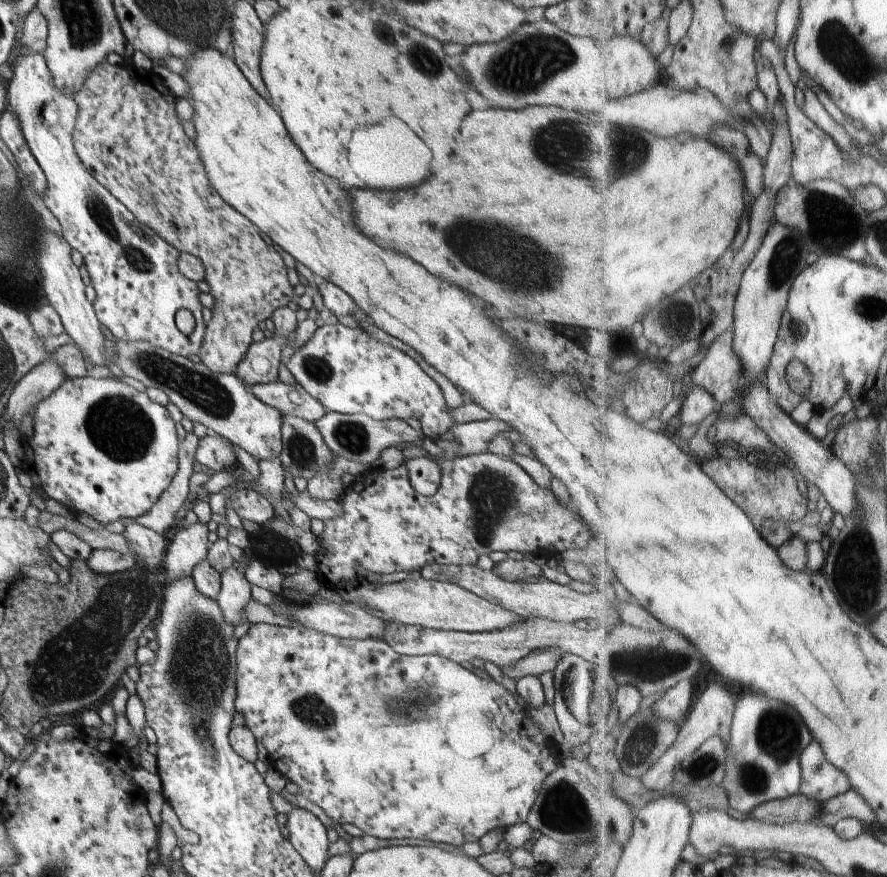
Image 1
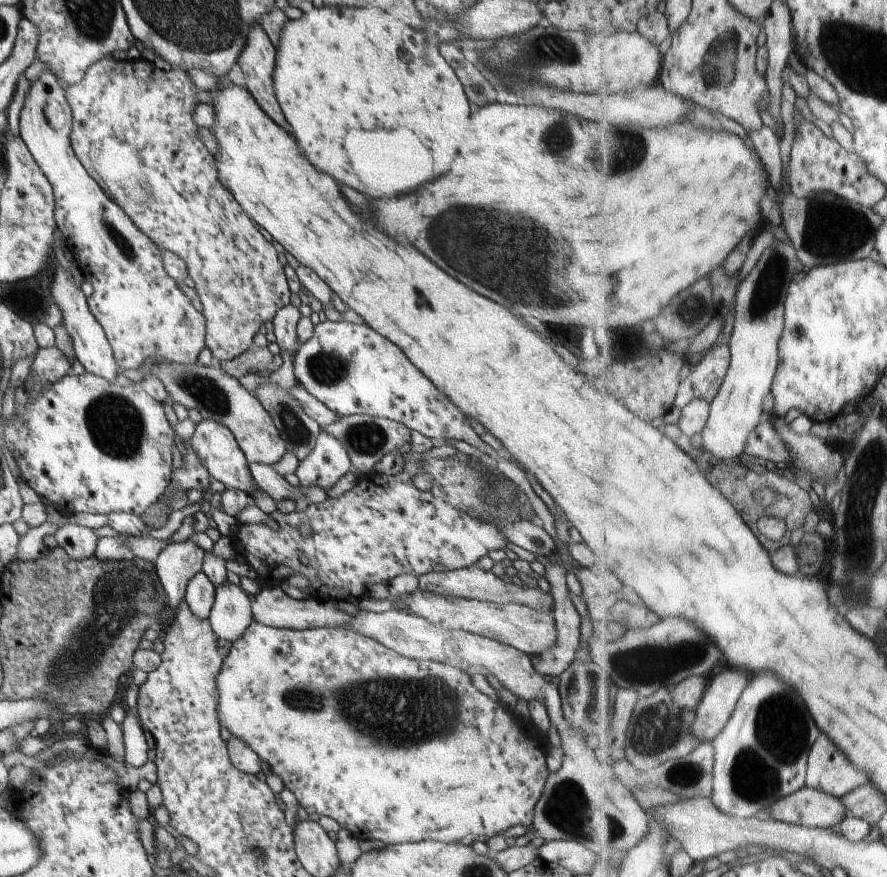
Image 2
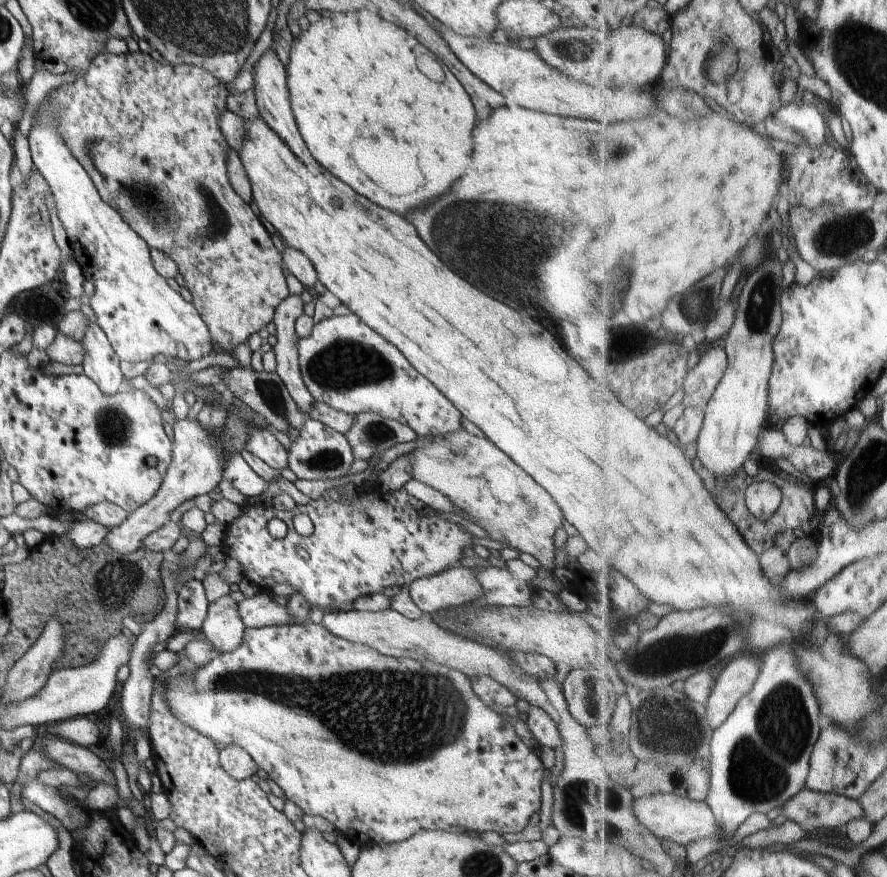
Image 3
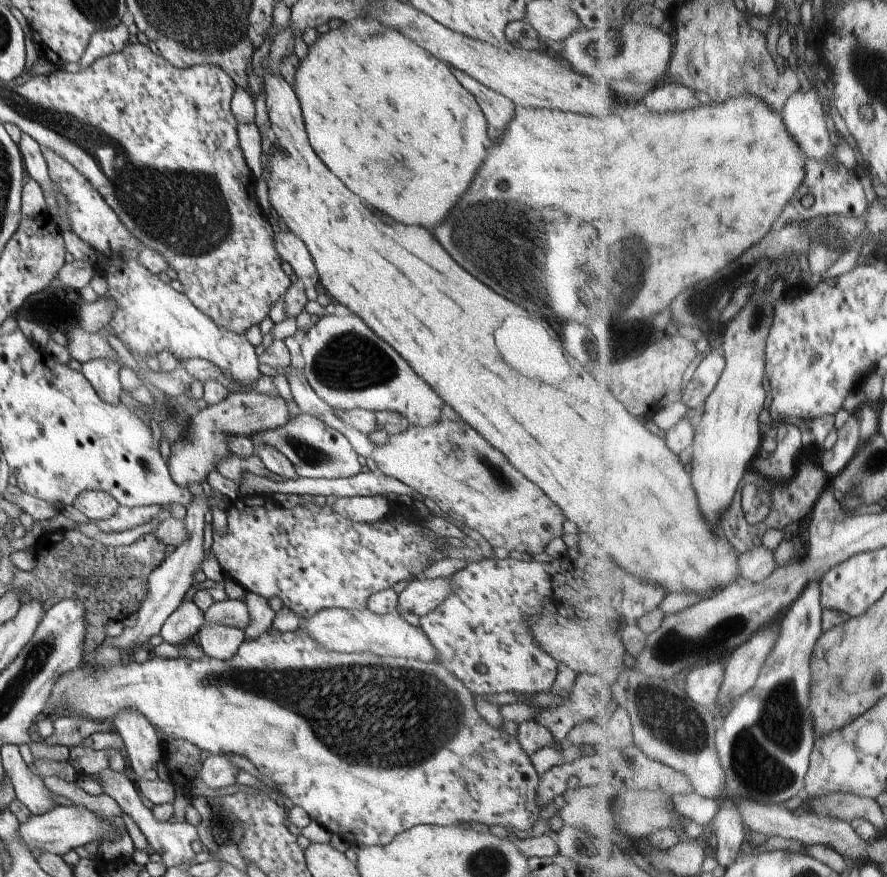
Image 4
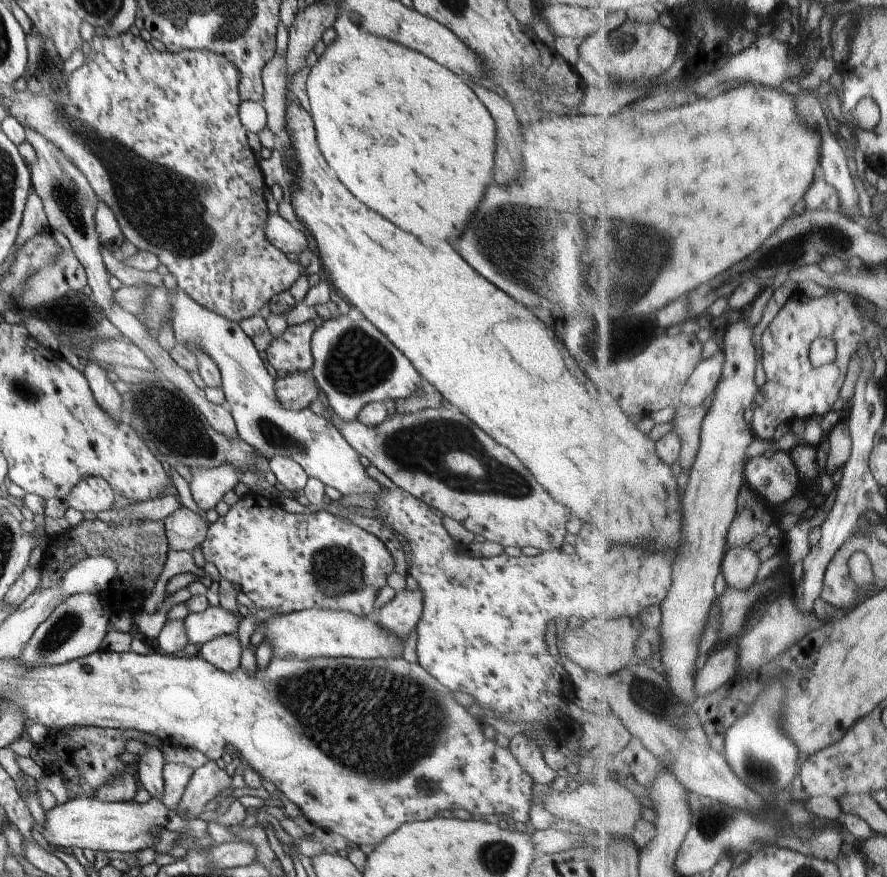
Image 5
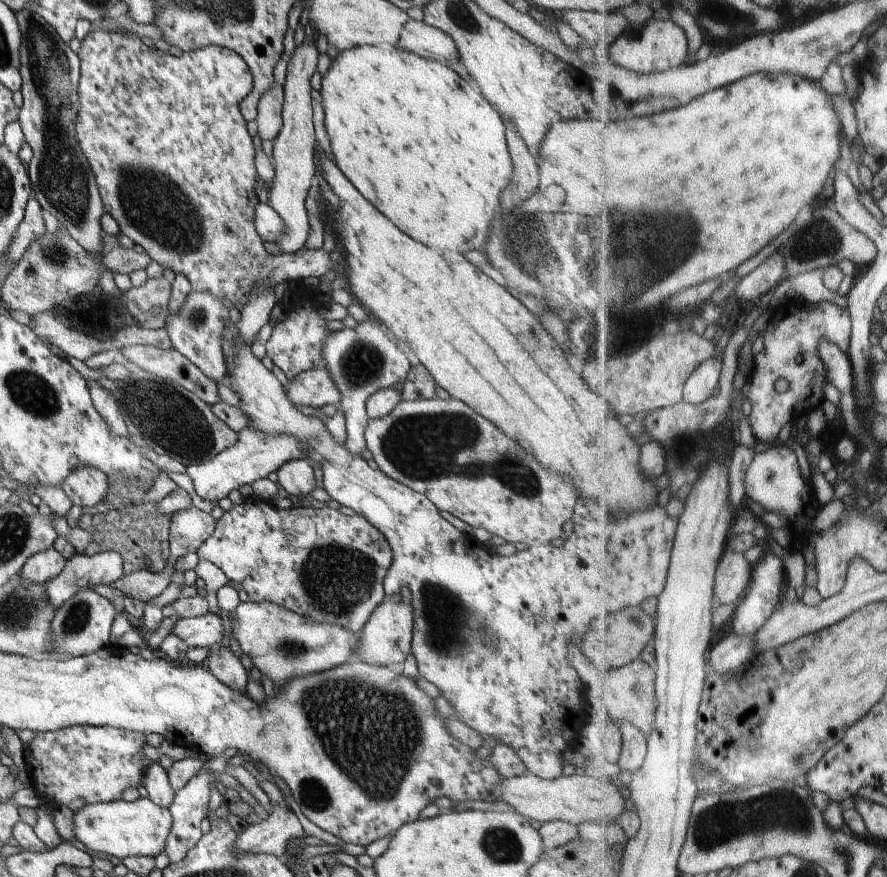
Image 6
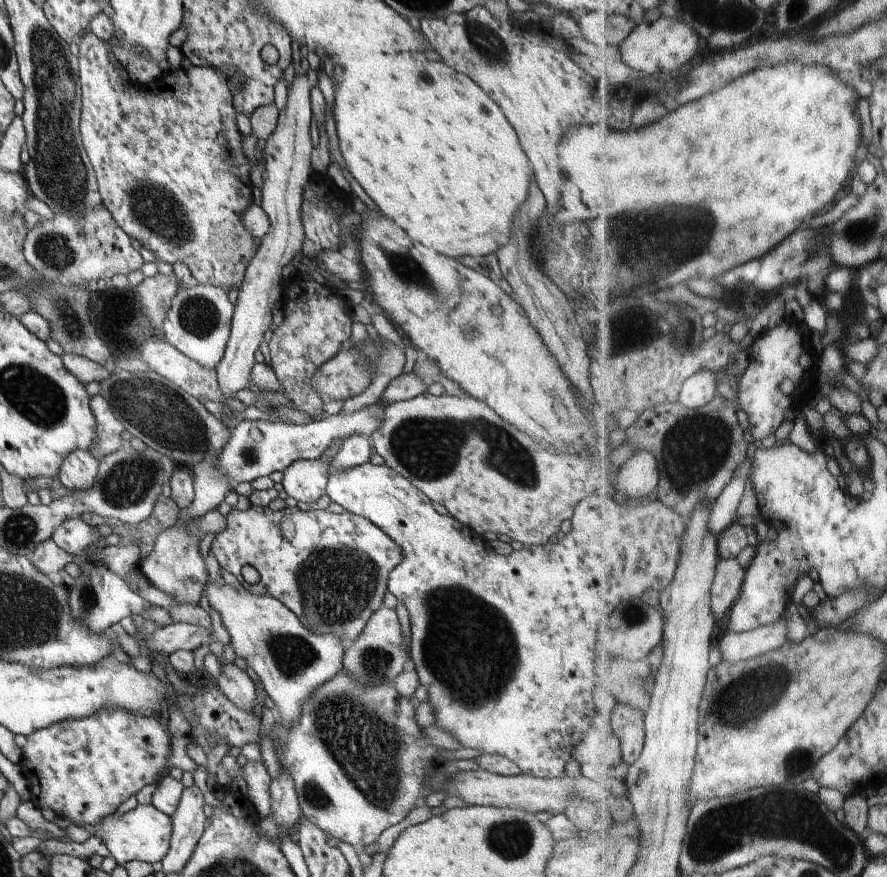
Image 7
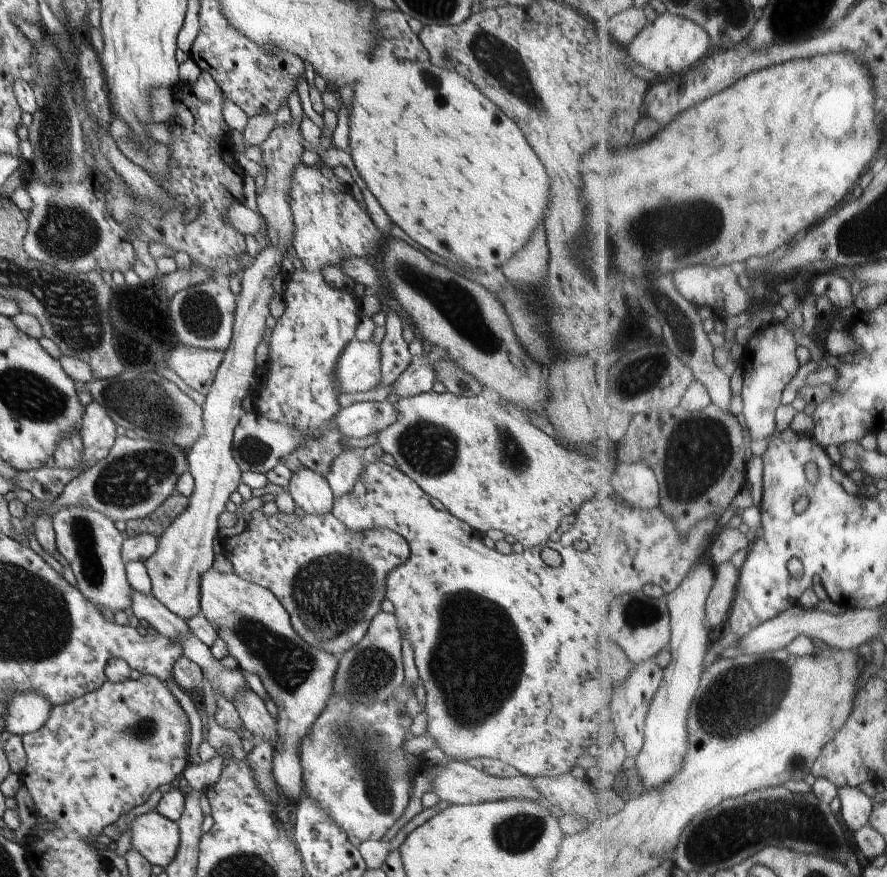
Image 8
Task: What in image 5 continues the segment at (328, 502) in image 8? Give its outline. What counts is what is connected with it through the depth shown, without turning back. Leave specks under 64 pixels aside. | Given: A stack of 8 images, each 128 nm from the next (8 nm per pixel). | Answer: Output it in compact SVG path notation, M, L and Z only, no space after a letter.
M274 455L268 458L269 468L277 478L278 487L286 494L301 491L309 476L300 468L300 464L291 458Z

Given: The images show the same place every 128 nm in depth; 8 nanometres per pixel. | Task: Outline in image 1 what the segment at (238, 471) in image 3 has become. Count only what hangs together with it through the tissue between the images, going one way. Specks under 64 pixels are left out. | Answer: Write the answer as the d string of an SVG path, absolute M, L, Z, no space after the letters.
M209 432L198 442L195 457L197 468L211 474L235 469L237 465L236 452L230 443L224 436Z

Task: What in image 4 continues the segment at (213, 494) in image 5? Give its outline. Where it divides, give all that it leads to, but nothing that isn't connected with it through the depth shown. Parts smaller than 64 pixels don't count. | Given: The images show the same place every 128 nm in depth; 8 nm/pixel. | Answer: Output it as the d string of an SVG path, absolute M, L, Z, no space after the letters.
M206 494L194 497L192 504L188 506L184 526L186 526L186 540L174 550L171 556L168 556L163 564L156 568L149 577L149 594L143 601L143 605L138 612L138 623L133 628L125 628L124 632L116 638L107 637L101 646L94 652L95 656L86 657L82 665L114 665L121 661L121 650L126 650L132 654L135 646L140 646L143 642L150 639L151 636L159 635L163 623L183 604L186 592L194 584L193 575L200 569L204 558L204 515L209 511L210 500Z

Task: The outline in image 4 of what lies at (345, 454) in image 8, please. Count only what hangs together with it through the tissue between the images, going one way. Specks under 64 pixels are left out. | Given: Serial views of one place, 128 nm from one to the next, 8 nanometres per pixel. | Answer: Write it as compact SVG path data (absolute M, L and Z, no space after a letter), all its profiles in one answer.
M356 314L326 315L299 337L304 357L304 374L321 400L336 412L353 409L368 412L396 412L410 425L436 424L444 402L404 361L404 358L377 336Z

